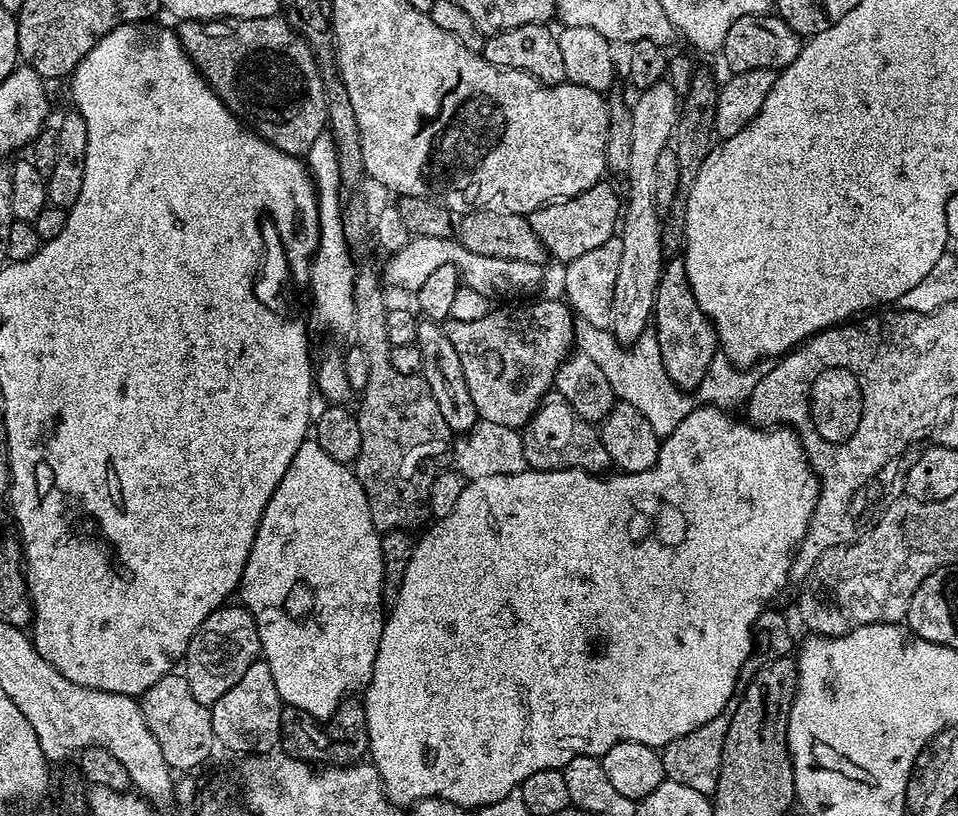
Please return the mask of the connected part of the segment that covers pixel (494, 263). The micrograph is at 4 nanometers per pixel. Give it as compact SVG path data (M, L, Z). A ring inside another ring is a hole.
M413 236L408 239L406 246L402 246L402 250L391 253L387 257L388 265L382 268L383 275L396 288L405 288L408 294L414 294L422 286L422 282L426 282L427 276L441 266L454 264L460 269L461 281L470 290L478 290L478 294L495 298L495 296L520 296L516 298L528 298L531 292L536 292L540 288L540 283L544 280L544 268L534 262L518 262L514 258L490 258L487 254L470 254L470 250L466 250L455 238L422 238L421 236Z

